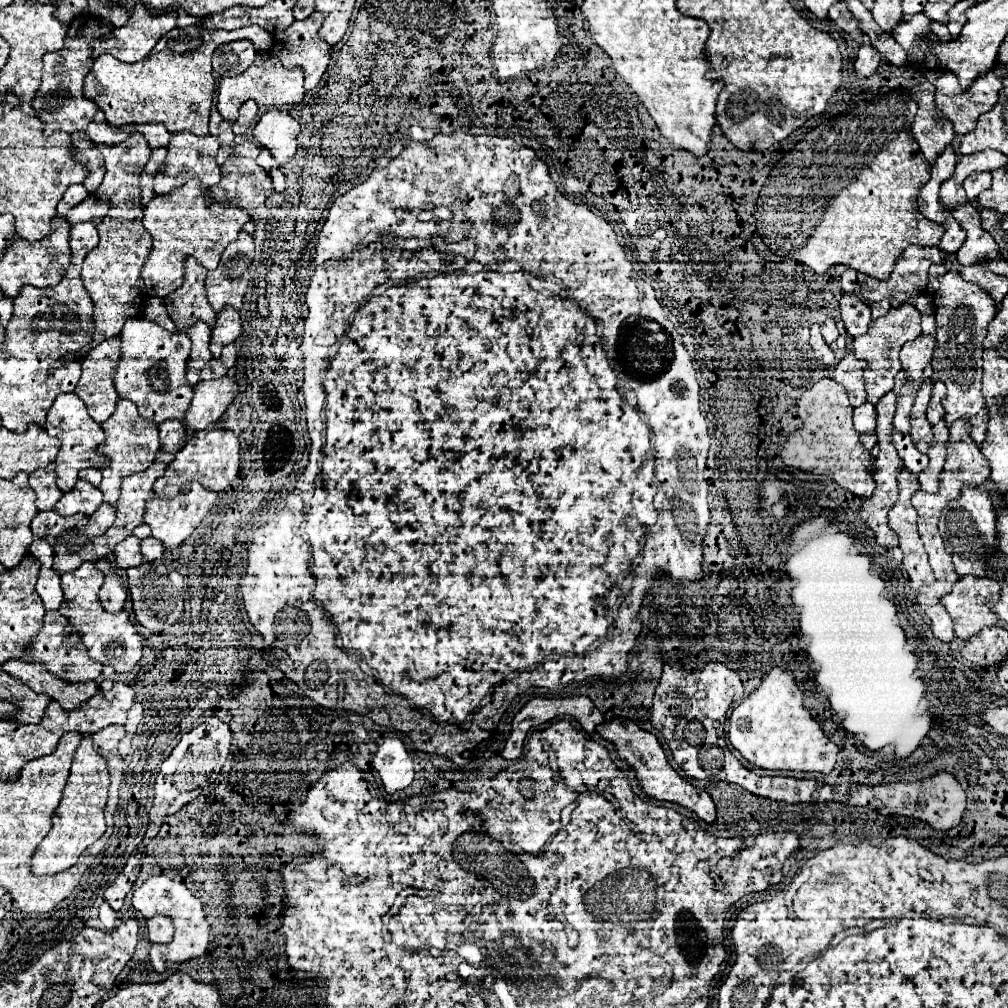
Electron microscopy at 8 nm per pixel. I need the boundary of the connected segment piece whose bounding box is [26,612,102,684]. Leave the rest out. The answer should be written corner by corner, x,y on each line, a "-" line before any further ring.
46,612
44,626
42,626
40,634
34,638
34,644
28,648
26,662
48,664
48,670
52,674
56,674
60,680
70,682
70,684
88,682
88,680
100,678
102,666
88,656
84,644
80,642
80,636
64,636
64,628
66,628
66,620
58,612

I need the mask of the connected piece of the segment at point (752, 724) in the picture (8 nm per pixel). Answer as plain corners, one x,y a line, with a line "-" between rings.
772,668
762,684
732,710
728,722
730,744
754,766
764,770
802,770
832,772
838,746
828,740
810,712
802,706
802,690
790,672

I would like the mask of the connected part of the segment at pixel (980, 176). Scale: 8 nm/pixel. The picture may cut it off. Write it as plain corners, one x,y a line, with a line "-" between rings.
974,172
964,180
964,190
970,200
976,200
976,196
988,186
990,186
990,172

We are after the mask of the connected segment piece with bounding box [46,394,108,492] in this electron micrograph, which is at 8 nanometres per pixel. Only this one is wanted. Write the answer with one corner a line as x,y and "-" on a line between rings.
60,394
54,400
48,412
46,432
50,436
56,436
62,442
58,458
56,458
56,484
62,492
70,492
74,488
78,480
78,472
82,468
106,468
108,466
106,458
98,454
98,446
106,440
106,434
102,426
88,416
86,404
76,394

